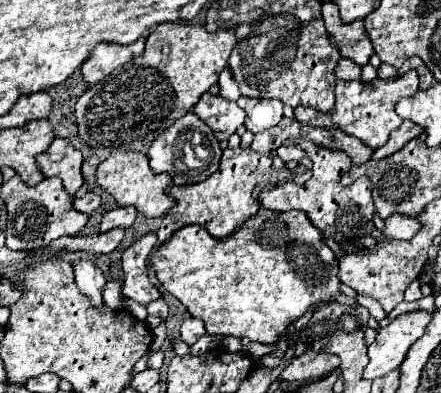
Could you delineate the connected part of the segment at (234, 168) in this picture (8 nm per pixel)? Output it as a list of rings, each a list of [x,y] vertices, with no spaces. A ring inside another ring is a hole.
[[[239,146],[237,150],[231,150],[231,148],[223,150],[219,170],[215,174],[211,174],[207,180],[203,180],[199,184],[169,188],[169,194],[175,198],[175,206],[167,212],[161,228],[157,230],[157,236],[159,236],[157,246],[163,244],[175,230],[179,230],[187,224],[199,224],[205,230],[209,230],[209,234],[215,238],[231,236],[231,232],[235,232],[247,218],[255,216],[255,212],[259,210],[259,202],[255,202],[255,198],[253,198],[253,188],[257,184],[289,180],[305,171],[306,168],[302,165],[296,166],[293,170],[287,168],[275,170],[271,154],[257,154],[251,148]]]

